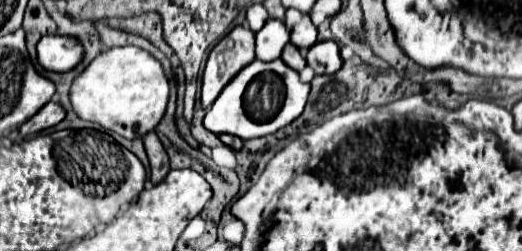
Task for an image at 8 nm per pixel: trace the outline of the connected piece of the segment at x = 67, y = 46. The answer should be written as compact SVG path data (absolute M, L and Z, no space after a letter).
M47 35L37 43L39 63L47 71L67 73L83 61L85 49L75 37L65 35Z

